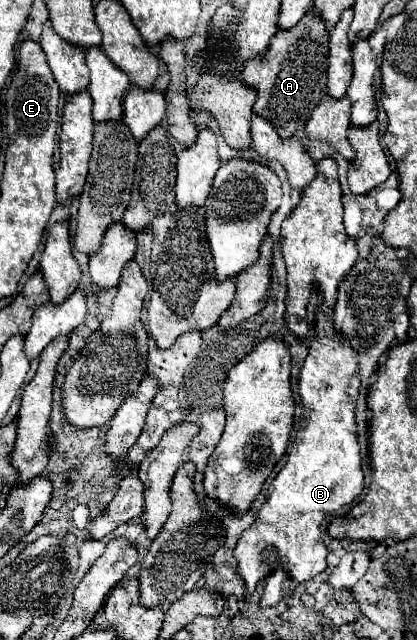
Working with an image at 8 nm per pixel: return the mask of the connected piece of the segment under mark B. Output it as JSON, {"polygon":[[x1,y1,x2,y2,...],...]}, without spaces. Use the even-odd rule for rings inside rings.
{"polygon":[[317,307,317,335,309,345,309,355,301,369,299,377,299,393,303,403,301,427,291,443,287,463,277,473,273,483,269,485,269,495,259,509,255,523,243,531,235,547,235,559,239,561,239,575,245,581,247,595,255,591,255,585,271,575,275,569,283,567,289,575,303,583,319,575,327,569,327,547,321,539,321,523,327,515,333,515,339,509,349,509,361,491,365,489,363,471,361,471,361,455,357,441,357,423,355,423,355,401,359,395,359,353,351,347,349,339,345,339,333,325,331,317]]}

